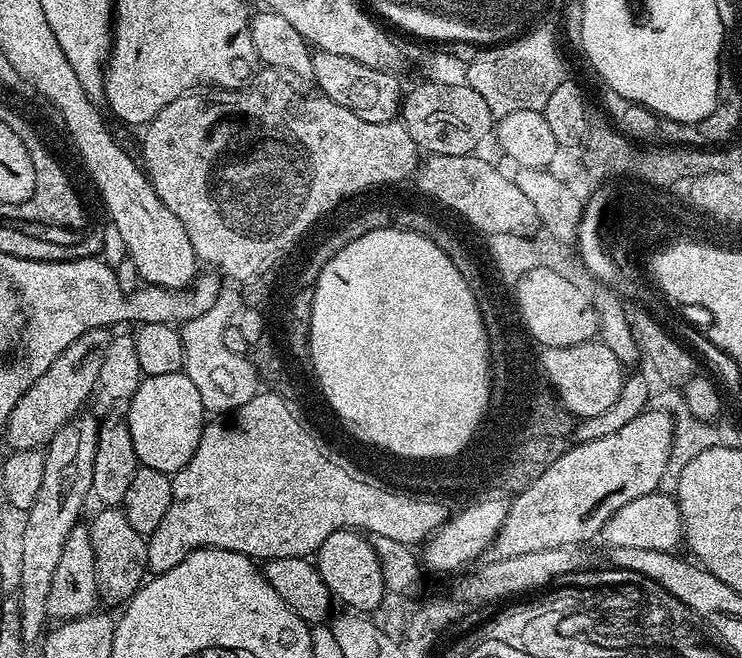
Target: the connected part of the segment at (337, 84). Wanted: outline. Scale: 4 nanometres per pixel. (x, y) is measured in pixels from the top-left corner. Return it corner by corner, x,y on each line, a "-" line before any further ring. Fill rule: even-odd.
316,50
311,53
312,80
326,98
346,106
350,114
358,114
362,122
390,122
401,115
402,89
391,71
371,69
368,65
359,64
354,58
342,54

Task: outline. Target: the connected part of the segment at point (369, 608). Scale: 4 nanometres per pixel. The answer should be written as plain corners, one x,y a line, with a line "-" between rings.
343,530
330,534
320,549
315,553
314,563
316,569
320,572
322,582
332,593
337,601
344,603
345,609
351,610
357,614
372,614
372,611
381,607
381,597
384,596
386,589
384,579
382,578
382,566
376,557
376,551
372,545
371,539
359,531

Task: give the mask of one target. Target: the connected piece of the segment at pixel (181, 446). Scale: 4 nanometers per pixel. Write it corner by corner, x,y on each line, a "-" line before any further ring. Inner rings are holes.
183,370
174,374
144,376
126,407
134,454
143,467
175,474
188,465
204,433
206,409
194,382
190,382

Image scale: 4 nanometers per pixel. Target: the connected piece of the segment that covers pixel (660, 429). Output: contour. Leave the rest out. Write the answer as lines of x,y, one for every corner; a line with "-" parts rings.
655,406
649,407
634,422
626,422
617,433
598,438
593,442
575,443
556,459
539,478
517,493
509,503
506,521
499,528
495,542
483,554
485,563
517,557
519,554
536,553
538,550
556,549
566,545
582,546
599,535
602,526
615,510
644,494
660,487
666,471
674,434
674,416

